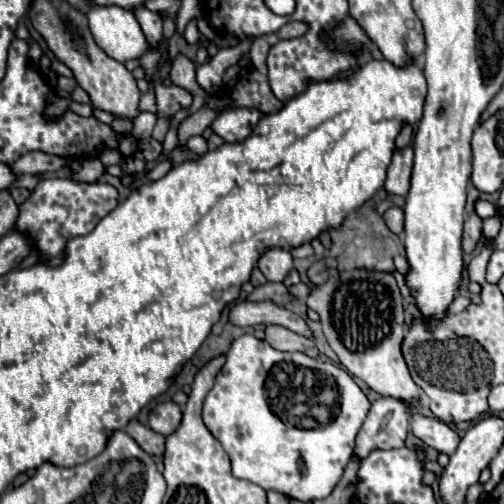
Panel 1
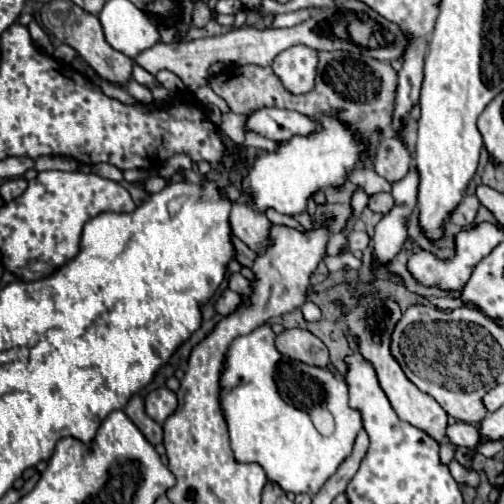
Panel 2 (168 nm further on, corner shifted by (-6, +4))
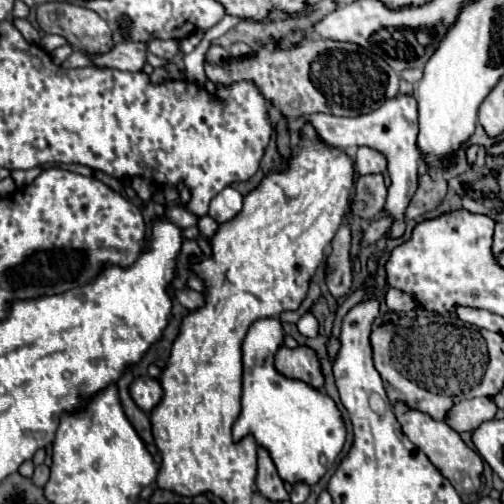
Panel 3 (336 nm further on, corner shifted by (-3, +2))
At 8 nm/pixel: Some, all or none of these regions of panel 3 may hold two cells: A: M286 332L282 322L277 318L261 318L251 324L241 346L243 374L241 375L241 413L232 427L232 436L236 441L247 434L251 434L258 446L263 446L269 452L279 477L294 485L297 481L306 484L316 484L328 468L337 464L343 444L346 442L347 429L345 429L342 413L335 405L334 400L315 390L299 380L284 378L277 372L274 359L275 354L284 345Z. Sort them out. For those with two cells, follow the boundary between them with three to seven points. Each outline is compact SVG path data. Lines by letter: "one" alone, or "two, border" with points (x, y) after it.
A: one

